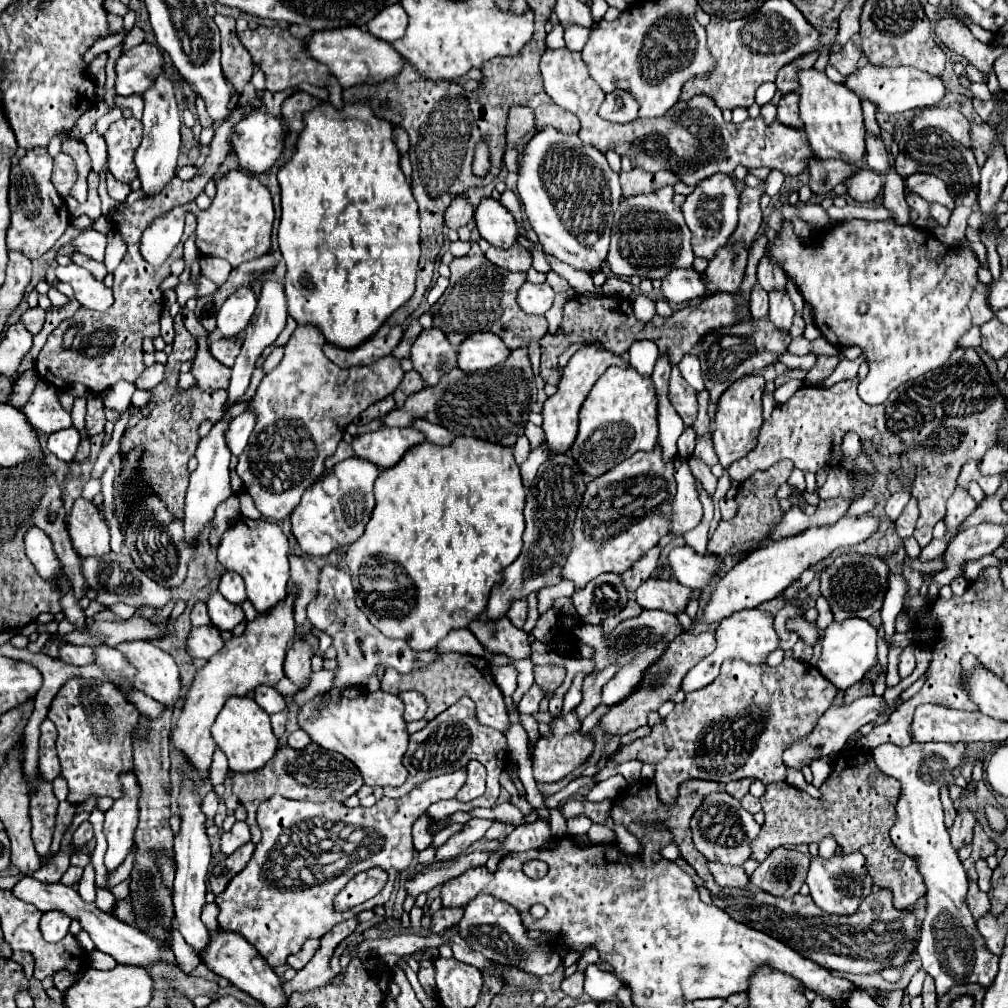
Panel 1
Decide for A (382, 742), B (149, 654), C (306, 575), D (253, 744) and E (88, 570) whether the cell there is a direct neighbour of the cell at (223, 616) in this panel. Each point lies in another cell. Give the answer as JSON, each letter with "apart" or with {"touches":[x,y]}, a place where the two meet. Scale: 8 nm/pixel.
{"A":"apart","B":"apart","C":"apart","D":"apart","E":"apart"}

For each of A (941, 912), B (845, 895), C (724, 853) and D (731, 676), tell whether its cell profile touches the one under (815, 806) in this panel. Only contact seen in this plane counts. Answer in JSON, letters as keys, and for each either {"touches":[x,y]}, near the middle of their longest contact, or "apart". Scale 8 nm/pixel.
{"A":{"touches":[894,821]},"B":{"touches":[865,859]},"C":{"touches":[753,840]},"D":{"touches":[775,782]}}

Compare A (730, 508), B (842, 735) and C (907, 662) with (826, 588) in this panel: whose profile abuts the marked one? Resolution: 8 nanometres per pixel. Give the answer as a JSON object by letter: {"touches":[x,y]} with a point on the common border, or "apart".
{"A":"apart","B":"apart","C":"apart"}

